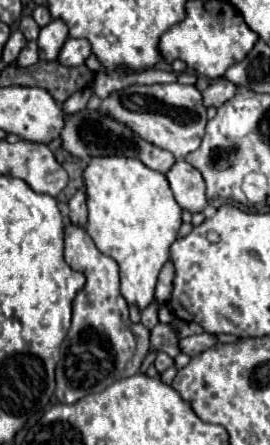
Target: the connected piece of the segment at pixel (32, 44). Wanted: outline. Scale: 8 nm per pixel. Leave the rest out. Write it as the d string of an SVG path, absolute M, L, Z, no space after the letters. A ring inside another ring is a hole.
M30 40L30 42L24 46L24 50L20 52L16 64L22 66L22 68L26 68L26 66L32 66L32 64L36 64L36 62L38 62L38 46L36 46L36 40Z

